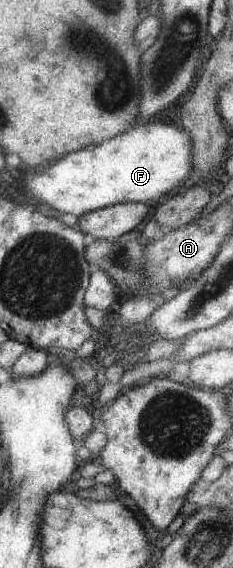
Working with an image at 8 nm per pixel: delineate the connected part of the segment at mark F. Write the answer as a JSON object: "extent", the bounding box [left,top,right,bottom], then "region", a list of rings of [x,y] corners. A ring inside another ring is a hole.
{"extent":[24,117,193,218],"region":[[[157,117],[149,123],[143,123],[127,133],[119,133],[96,146],[64,155],[60,160],[39,170],[25,170],[24,187],[31,191],[39,203],[47,203],[49,207],[61,213],[72,213],[78,218],[113,204],[141,202],[151,207],[190,183],[192,157],[193,140],[189,132],[183,126],[161,123]]]}

